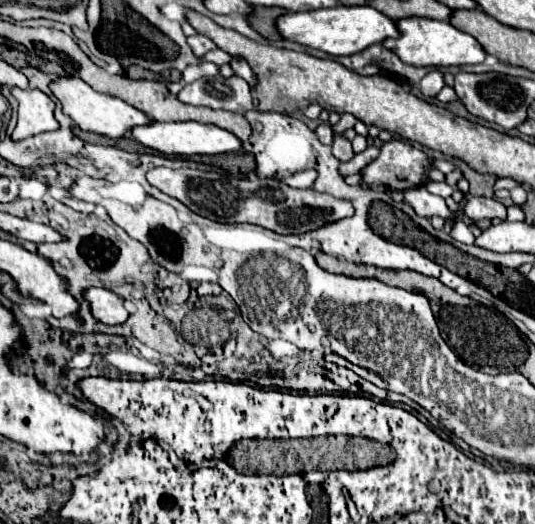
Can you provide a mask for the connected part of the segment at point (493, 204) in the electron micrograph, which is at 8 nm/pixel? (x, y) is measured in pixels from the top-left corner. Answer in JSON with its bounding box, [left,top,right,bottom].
[463,192,505,220]

